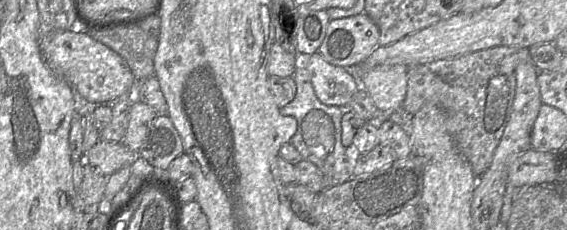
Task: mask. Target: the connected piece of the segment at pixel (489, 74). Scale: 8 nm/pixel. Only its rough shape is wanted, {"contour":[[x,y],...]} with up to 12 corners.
{"contour":[[528,48],[410,66],[403,109],[446,115],[479,178],[513,108]]}

